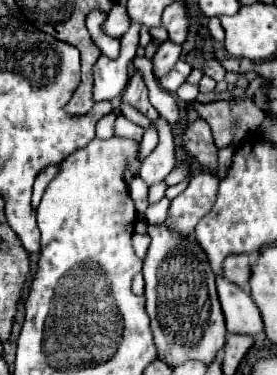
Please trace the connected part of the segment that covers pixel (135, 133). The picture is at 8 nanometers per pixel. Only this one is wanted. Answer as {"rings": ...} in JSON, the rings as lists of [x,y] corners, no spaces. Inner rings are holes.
{"rings":[[[119,115],[119,117],[115,119],[113,129],[115,129],[115,137],[123,137],[123,139],[131,139],[131,141],[135,141],[135,143],[141,143],[143,127],[131,123],[131,121],[129,121],[127,117],[123,117],[123,115]]]}

